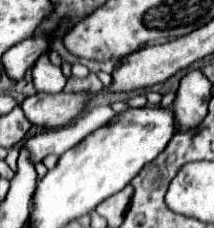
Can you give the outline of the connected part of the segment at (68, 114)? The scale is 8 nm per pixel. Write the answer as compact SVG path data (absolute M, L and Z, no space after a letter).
M34 93L22 101L22 111L26 119L32 125L46 127L46 129L56 129L66 125L68 121L76 119L82 114L86 104L93 98L91 95L84 93L83 99L74 95L74 102L60 103L60 93Z

